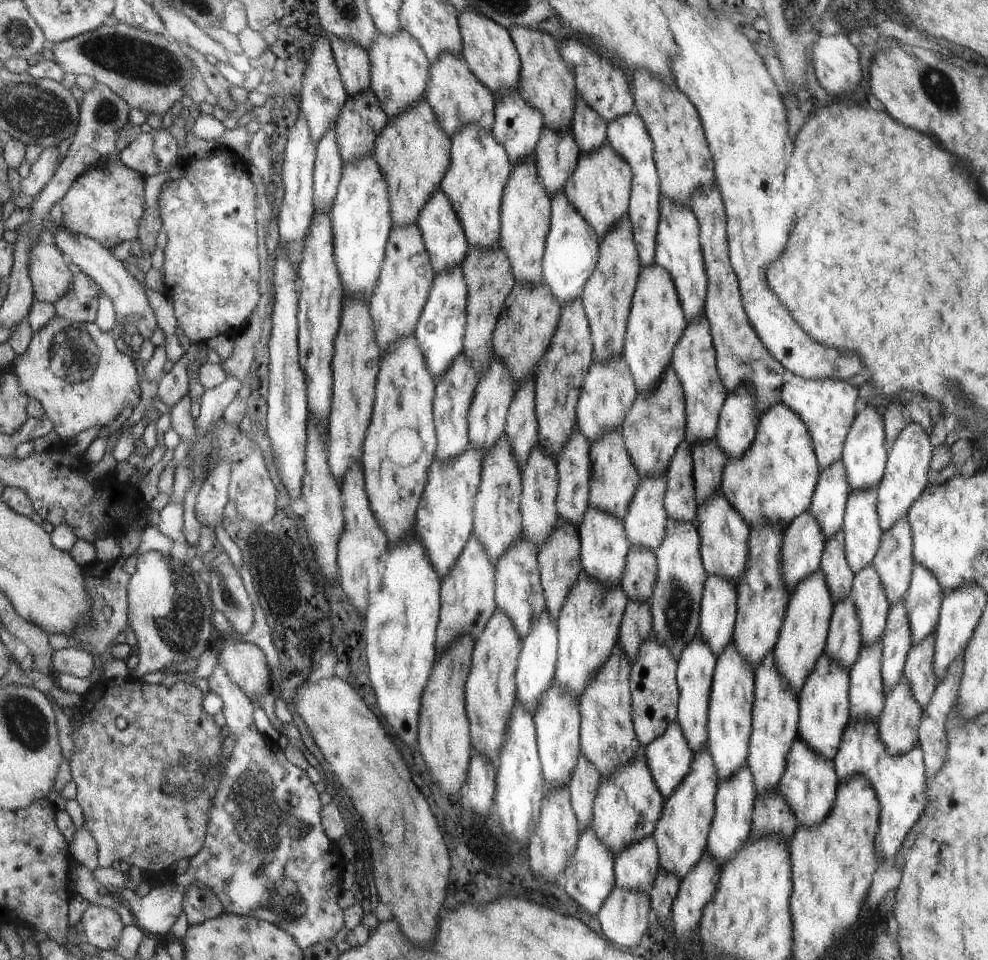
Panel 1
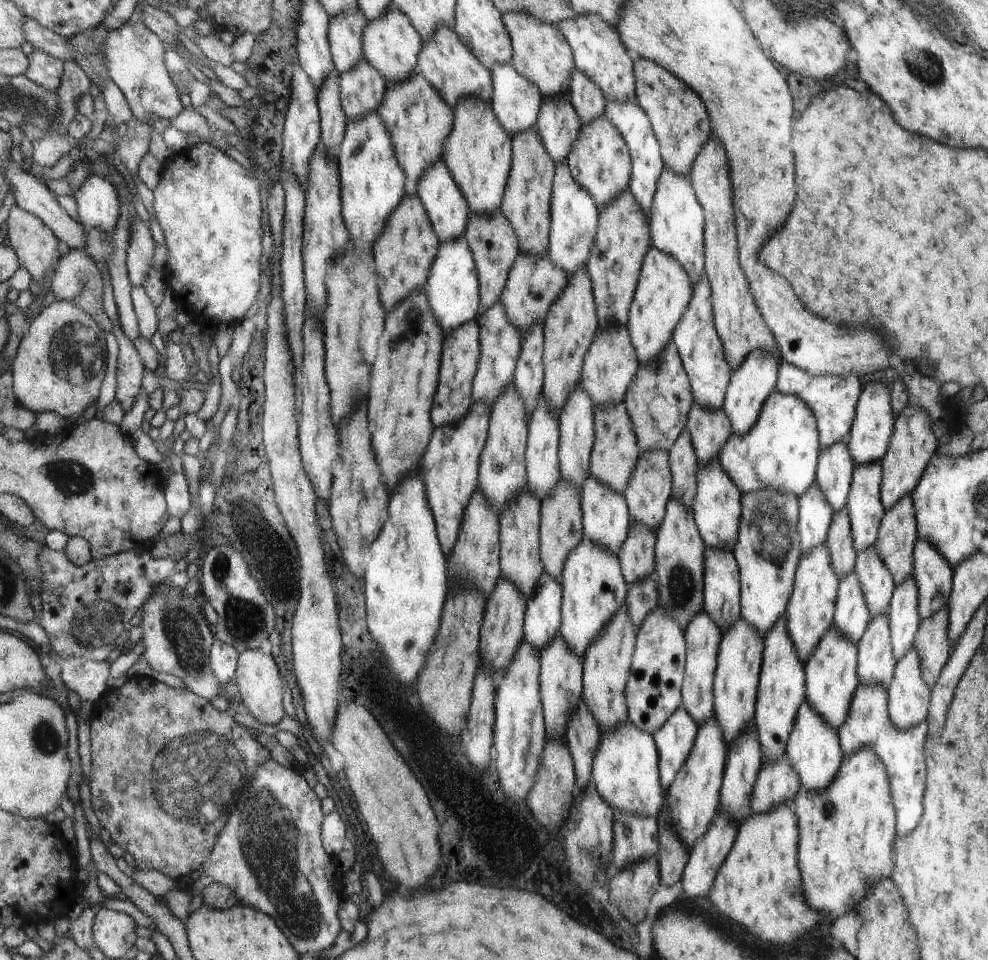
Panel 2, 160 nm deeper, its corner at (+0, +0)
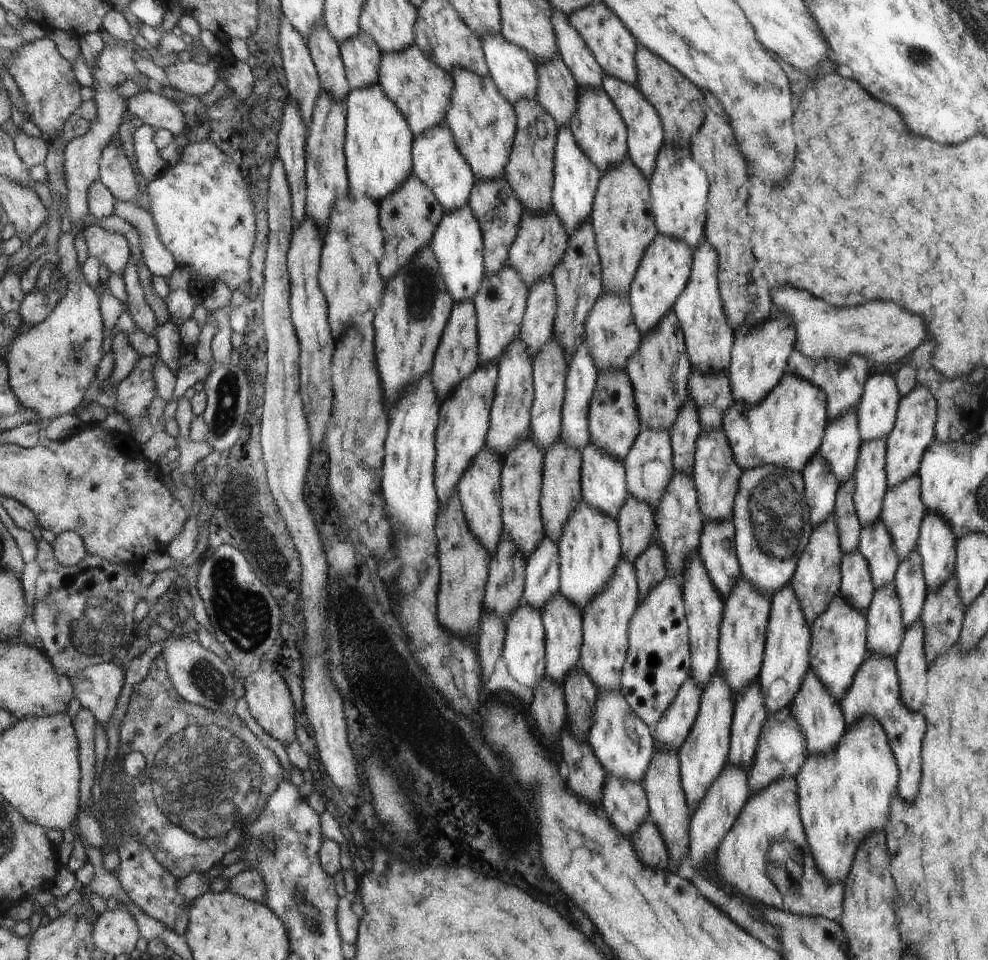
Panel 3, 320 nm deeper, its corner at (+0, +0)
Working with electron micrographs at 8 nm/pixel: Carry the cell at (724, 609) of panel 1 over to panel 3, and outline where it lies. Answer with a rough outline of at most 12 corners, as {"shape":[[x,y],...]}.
{"shape":[[733,519],[703,526],[699,555],[728,598],[742,577]]}

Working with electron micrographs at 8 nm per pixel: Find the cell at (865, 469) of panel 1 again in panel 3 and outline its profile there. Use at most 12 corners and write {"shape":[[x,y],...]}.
{"shape":[[894,375],[868,378],[856,406],[862,441],[890,434],[899,410]]}

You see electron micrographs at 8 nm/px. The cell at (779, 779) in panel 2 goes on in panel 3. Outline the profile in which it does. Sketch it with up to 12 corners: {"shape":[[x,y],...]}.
{"shape":[[790,707],[772,713],[747,770],[753,795],[808,754]]}

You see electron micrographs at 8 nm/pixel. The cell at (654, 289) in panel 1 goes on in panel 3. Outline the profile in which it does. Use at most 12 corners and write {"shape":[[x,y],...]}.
{"shape":[[659,233],[628,292],[642,336],[686,288],[694,250]]}

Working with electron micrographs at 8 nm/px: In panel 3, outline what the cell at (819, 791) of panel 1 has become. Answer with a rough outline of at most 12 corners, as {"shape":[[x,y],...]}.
{"shape":[[813,670],[790,709],[809,754],[838,746],[842,704]]}

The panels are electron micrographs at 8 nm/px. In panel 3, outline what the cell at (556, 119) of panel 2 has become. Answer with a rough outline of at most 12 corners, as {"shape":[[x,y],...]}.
{"shape":[[559,54],[534,64],[534,98],[569,124],[580,90]]}

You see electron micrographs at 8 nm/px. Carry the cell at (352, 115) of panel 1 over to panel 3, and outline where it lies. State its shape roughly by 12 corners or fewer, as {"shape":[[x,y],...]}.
{"shape":[[369,34],[339,44],[351,90],[379,82],[383,53]]}

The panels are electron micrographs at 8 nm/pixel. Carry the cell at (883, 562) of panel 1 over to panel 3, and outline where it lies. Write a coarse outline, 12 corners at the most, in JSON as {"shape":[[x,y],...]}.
{"shape":[[919,473],[888,488],[879,518],[899,562],[916,548],[924,502]]}

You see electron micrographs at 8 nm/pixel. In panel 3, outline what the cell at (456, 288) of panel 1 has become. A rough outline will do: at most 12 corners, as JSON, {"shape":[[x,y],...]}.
{"shape":[[469,202],[445,212],[429,245],[456,303],[486,274]]}

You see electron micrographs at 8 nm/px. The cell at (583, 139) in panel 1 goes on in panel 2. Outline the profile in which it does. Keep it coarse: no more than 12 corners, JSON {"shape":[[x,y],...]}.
{"shape":[[572,70],[568,96],[581,124],[605,114],[602,90]]}

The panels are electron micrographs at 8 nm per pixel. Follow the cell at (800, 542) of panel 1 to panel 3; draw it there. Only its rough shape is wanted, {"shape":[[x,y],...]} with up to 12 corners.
{"shape":[[818,452],[801,472],[813,528],[835,509],[838,482]]}

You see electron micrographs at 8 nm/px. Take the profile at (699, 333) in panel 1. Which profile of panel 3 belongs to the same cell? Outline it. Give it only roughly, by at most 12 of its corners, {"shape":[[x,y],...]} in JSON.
{"shape":[[704,238],[673,306],[692,370],[730,369],[719,254]]}

